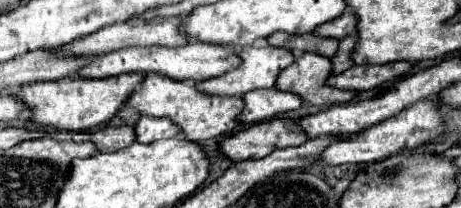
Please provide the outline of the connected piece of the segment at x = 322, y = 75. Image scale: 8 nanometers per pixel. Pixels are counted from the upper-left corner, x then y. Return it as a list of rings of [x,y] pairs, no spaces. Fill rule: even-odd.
[[[303,53],[285,71],[281,71],[281,75],[277,77],[277,89],[295,93],[303,99],[303,103],[317,107],[349,103],[355,93],[325,85],[329,75],[331,61],[327,57],[317,53]]]

